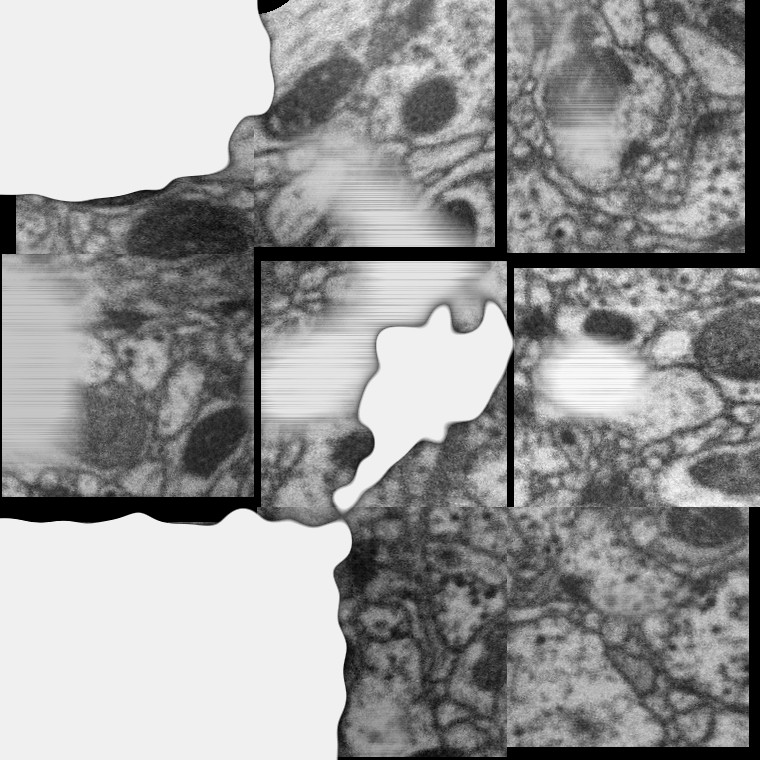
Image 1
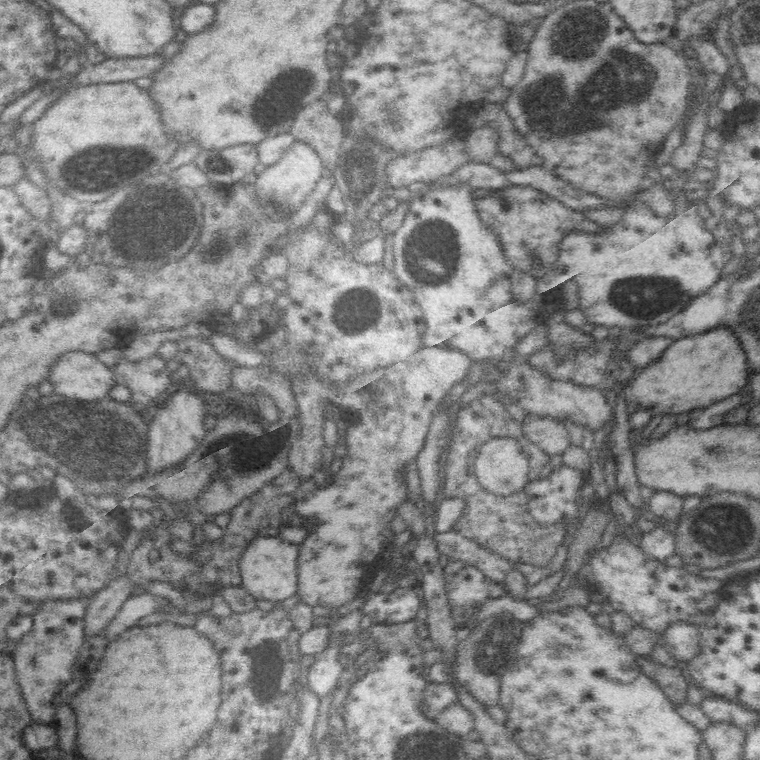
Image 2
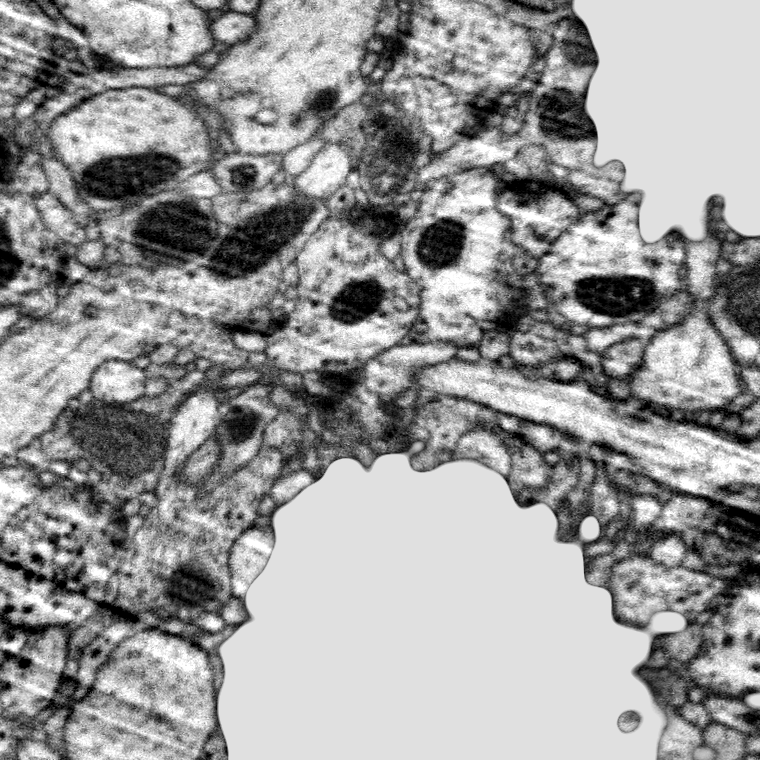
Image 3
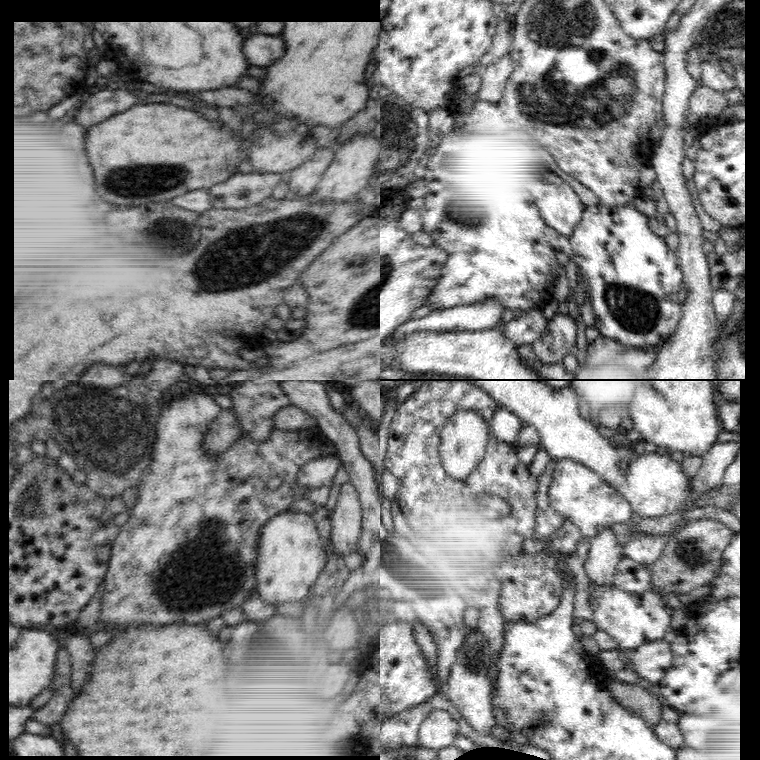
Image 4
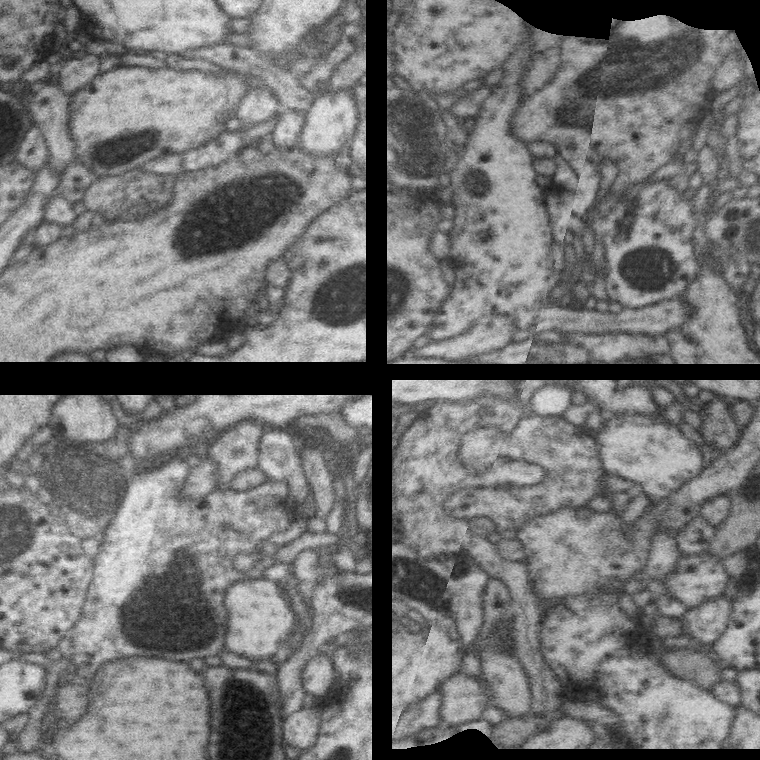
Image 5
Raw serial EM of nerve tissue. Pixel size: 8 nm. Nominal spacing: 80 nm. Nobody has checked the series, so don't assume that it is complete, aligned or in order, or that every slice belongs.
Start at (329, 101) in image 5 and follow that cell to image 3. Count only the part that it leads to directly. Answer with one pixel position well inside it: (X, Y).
(330, 170)

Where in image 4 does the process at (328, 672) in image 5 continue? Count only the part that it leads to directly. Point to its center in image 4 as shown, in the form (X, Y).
(340, 631)

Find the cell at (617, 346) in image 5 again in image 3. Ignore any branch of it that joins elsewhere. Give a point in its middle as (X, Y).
(620, 362)

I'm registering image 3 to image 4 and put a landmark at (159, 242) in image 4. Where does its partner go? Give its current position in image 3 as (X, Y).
(165, 240)

